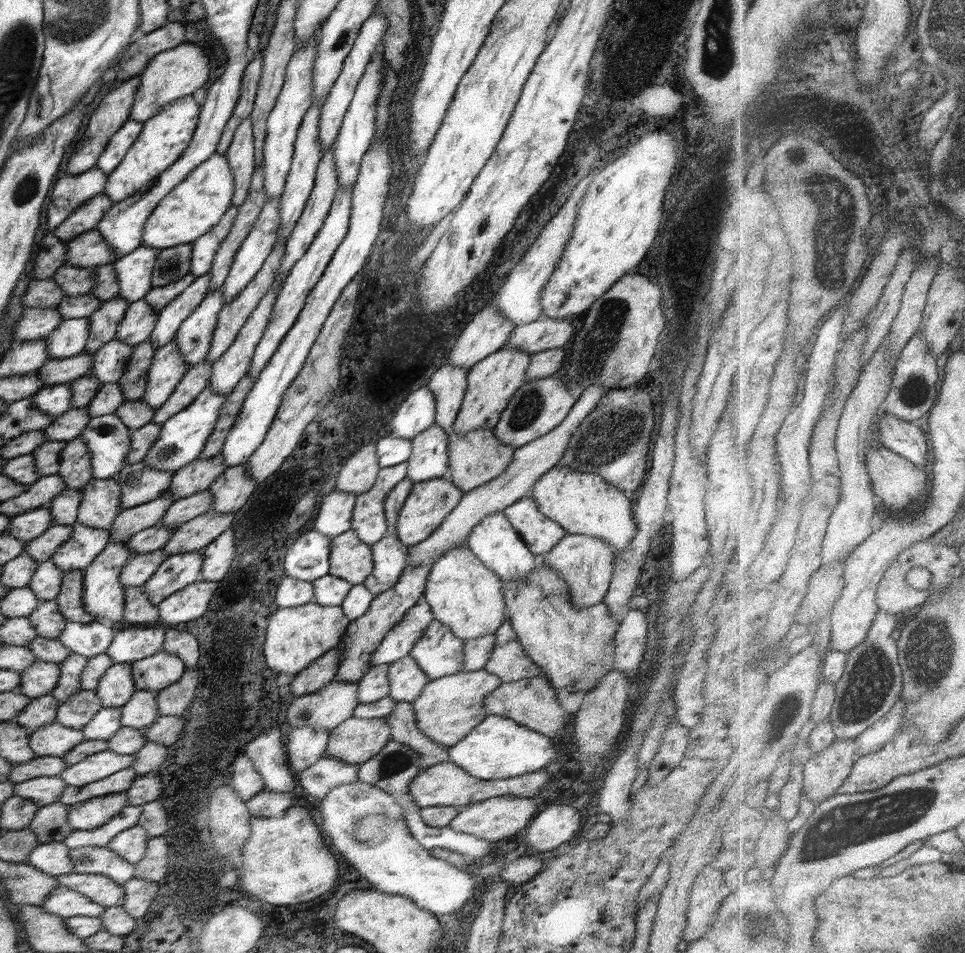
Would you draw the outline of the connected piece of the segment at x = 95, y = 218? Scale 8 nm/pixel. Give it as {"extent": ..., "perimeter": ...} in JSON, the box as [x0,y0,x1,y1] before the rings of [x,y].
{"extent":[52,193,113,242],"perimeter":[[[104,193],[93,196],[68,216],[66,221],[58,225],[52,233],[60,240],[67,242],[83,232],[96,229],[104,214],[112,208],[113,204],[113,200]]]}

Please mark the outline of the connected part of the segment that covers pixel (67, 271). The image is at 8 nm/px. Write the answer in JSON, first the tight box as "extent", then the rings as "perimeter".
{"extent":[52,263,96,296],"perimeter":[[[65,263],[54,273],[52,280],[64,290],[65,296],[90,295],[96,269],[95,266],[77,267]]]}

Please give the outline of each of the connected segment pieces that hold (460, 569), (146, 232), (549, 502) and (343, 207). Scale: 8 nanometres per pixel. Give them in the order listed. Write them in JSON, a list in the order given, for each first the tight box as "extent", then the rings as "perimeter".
[{"extent":[423,545,507,642],"perimeter":[[[464,545],[446,551],[433,562],[423,597],[431,606],[433,618],[466,642],[494,635],[507,620],[502,583],[501,578]]]},{"extent":[142,153,234,250],"perimeter":[[[215,153],[200,164],[183,182],[172,188],[156,206],[144,224],[142,245],[158,250],[191,244],[211,232],[230,209],[234,194],[234,176],[224,155]]]},{"extent":[530,466,637,562],"perimeter":[[[554,466],[533,484],[530,496],[536,501],[538,510],[557,522],[566,532],[584,533],[605,540],[613,548],[615,562],[637,531],[635,514],[632,513],[633,500],[617,486],[606,482],[597,472],[580,472],[564,466]]]},{"extent":[249,188,353,381],"perimeter":[[[340,188],[336,191],[335,197],[333,198],[333,204],[330,208],[328,217],[324,220],[322,228],[316,233],[316,238],[309,244],[308,250],[304,253],[304,256],[300,257],[296,264],[292,265],[290,272],[286,280],[282,284],[282,289],[280,290],[280,295],[274,303],[272,314],[270,315],[268,326],[264,331],[263,338],[260,339],[258,346],[256,347],[253,359],[251,360],[251,365],[249,368],[249,374],[253,381],[258,378],[258,375],[272,355],[276,352],[278,346],[282,342],[286,333],[295,324],[300,311],[307,302],[307,296],[312,292],[312,288],[316,286],[322,274],[324,274],[324,269],[328,266],[330,259],[340,243],[344,240],[346,233],[349,229],[349,222],[351,212],[351,200],[352,200],[352,190],[353,188]]]}]

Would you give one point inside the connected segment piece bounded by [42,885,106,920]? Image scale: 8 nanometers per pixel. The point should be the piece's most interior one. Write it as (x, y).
(64, 902)

